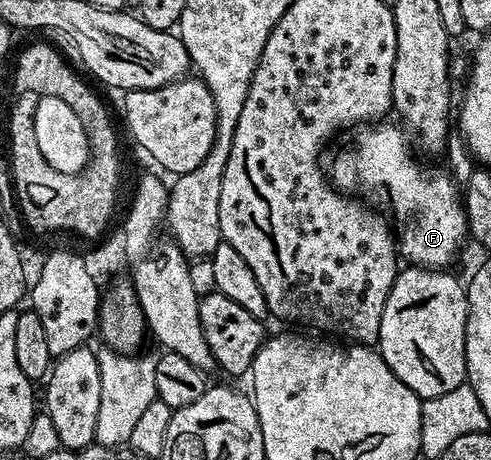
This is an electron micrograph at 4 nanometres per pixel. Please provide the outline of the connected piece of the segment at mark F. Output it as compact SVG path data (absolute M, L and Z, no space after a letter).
M390 120L351 126L341 135L342 143L330 158L328 181L335 190L357 196L371 207L390 206L396 249L409 265L449 267L462 241L468 238L459 187L445 169L422 167L410 151L412 142L406 131L401 125L386 121Z

